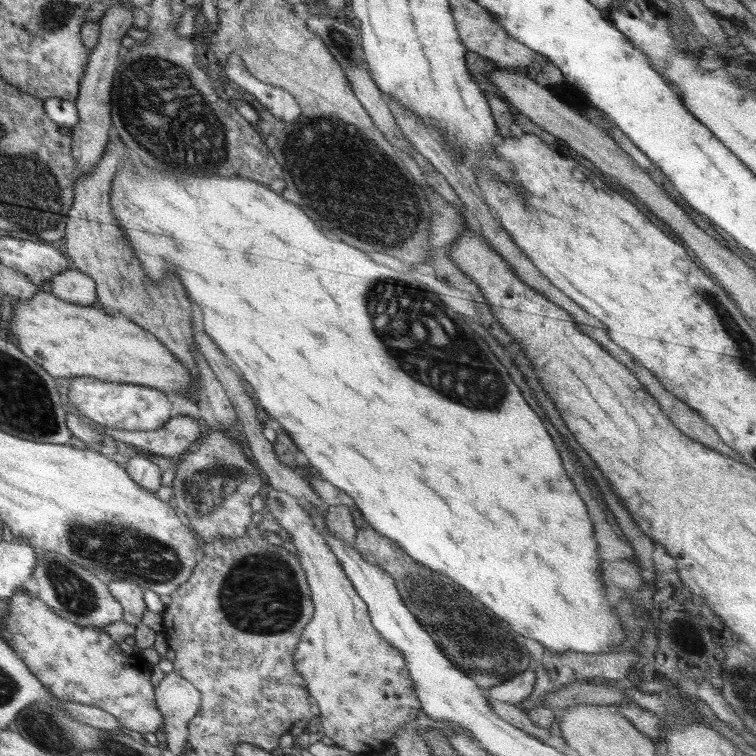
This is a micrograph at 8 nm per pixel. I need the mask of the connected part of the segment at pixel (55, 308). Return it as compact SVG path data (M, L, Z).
M38 290L32 298L13 303L10 332L18 339L18 349L34 362L38 362L52 376L92 376L100 381L114 383L131 383L150 386L163 393L176 392L188 396L192 386L192 376L188 368L180 363L176 356L156 338L156 335L144 330L123 314L106 314L102 309L82 306L60 300L52 292Z

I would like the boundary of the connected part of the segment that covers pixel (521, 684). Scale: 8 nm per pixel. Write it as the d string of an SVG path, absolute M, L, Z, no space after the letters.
M531 667L502 684L485 689L484 692L489 698L516 705L532 694L534 685L535 671Z

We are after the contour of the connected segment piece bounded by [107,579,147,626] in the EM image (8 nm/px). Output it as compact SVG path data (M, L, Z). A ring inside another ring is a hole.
M113 579L107 585L112 596L123 606L121 619L138 626L147 609L140 586L128 579Z

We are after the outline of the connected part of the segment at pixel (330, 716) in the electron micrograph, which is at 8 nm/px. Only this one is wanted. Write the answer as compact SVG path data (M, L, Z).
M267 487L267 491L266 508L272 512L279 526L290 533L290 542L297 548L297 557L305 572L315 608L296 646L296 672L301 673L308 692L319 706L318 721L322 722L328 738L332 738L337 746L354 752L358 752L358 744L380 748L378 744L390 742L403 726L407 726L407 723L418 725L424 717L404 657L400 650L381 637L371 624L367 604L358 596L353 584L342 570L340 561L324 537L315 529L306 507L286 492L271 487Z

